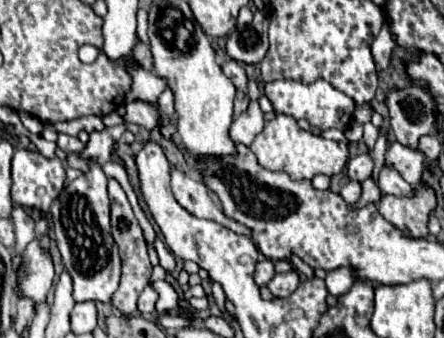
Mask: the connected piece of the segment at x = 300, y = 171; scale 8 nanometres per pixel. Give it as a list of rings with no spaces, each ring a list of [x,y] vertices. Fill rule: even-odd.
[[[278,113],[272,121],[266,123],[262,133],[256,135],[250,149],[258,157],[258,163],[270,171],[286,171],[292,179],[312,179],[314,175],[336,175],[344,169],[348,161],[348,145],[344,141],[330,141],[320,135],[312,135],[298,127],[296,119],[284,113]]]

